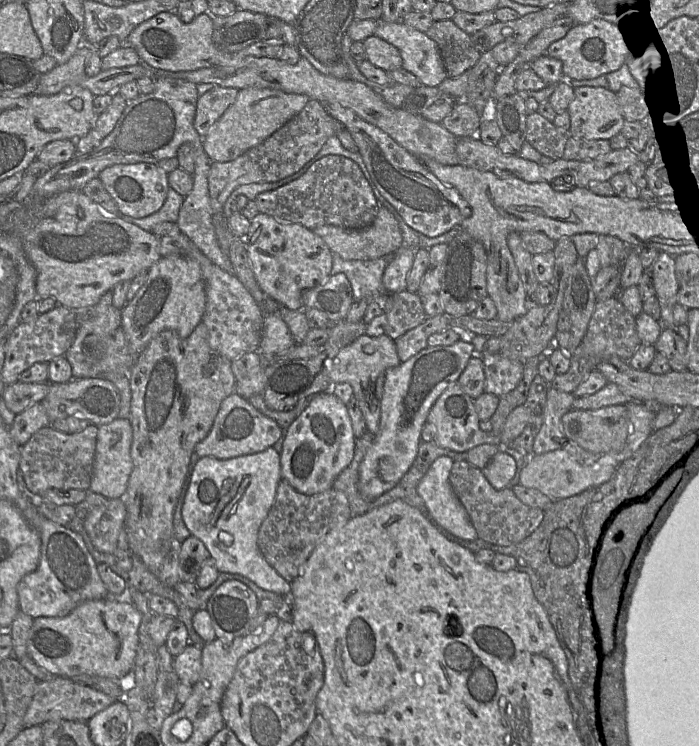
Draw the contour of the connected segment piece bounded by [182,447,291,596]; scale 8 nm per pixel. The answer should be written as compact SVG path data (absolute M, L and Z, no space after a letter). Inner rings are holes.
M273 447L224 460L201 457L191 473L182 518L190 533L204 543L220 573L239 574L263 590L289 596L291 583L267 562L258 546L259 529L282 479L280 459Z

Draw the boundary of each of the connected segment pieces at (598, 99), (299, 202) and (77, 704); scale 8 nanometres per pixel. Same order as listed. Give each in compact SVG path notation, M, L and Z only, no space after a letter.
M579 86L575 88L574 98L567 110L570 115L569 135L575 138L609 140L621 132L625 121L616 93L602 87Z
M340 155L324 156L299 178L277 189L260 193L255 201L260 213L280 221L298 223L311 230L323 225L361 230L373 223L380 207L359 166Z
M55 676L50 680L38 681L35 694L24 716L25 727L42 725L48 721L71 720L88 721L106 709L116 700L89 686L75 682L65 676Z

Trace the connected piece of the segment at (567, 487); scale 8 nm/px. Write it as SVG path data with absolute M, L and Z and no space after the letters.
M557 449L543 454L532 454L520 472L520 484L534 488L546 494L552 500L576 495L590 487L608 481L622 461L617 460L617 453L602 454L592 464L582 464L567 451Z

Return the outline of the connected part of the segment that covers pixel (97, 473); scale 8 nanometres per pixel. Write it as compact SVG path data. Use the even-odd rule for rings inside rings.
M116 418L108 424L98 427L93 475L88 490L101 494L107 499L124 496L130 474L133 469L131 445L133 430L130 419Z

